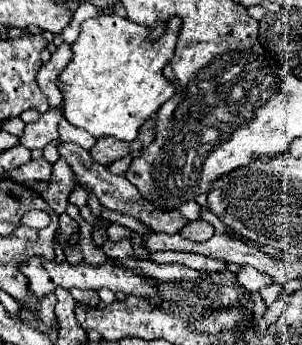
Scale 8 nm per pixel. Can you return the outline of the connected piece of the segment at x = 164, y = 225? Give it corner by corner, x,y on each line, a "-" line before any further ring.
65,142
65,144
59,146
59,154
67,160
67,164
69,164
71,170
75,172
75,176
77,176
83,184
87,184
87,186
93,190
93,194
99,198
99,202
101,202
105,208
115,210
115,212
121,212
121,214
129,214
129,216
133,216
133,218
139,218
139,220
141,220
143,224
147,224
153,232
177,234
177,232
181,232
181,228
187,224
187,218
183,218
179,212
163,212
163,210
159,212
153,204
145,202
145,200
141,198
139,190
137,190
133,184
129,184
129,180
127,180
125,176
115,176
115,174
111,174
105,166
101,166
101,164
89,160
91,156
89,156
89,152
87,152
85,148
81,148
81,146
73,144
73,142

